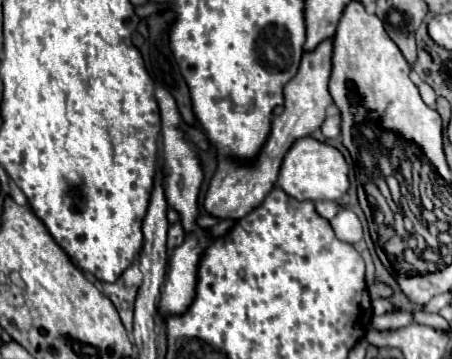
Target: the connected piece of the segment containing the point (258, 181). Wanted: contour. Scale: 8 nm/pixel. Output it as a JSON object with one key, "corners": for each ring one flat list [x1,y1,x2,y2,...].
{"corners":[[333,39,321,41,313,51,305,51,297,75,285,85,285,109,279,117,271,123,271,133,261,149,261,155,257,157,255,165,239,165,233,159,221,159,217,165,217,171,209,183,209,189,203,199,203,207,211,217,219,219,241,219,249,211,253,211,265,195,273,189,277,181,277,173,281,167,281,161,287,153,287,149,293,145,295,139,311,135,315,129,321,127,325,119,327,107,333,103,329,95,329,77,331,77,331,65,333,65]]}

